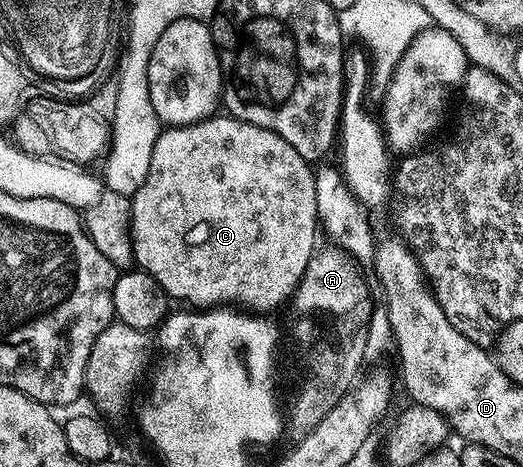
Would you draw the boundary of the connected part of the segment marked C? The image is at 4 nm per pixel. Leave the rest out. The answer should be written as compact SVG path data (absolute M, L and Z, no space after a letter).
M230 115L206 117L192 125L172 125L160 132L157 143L153 143L153 159L149 159L149 175L145 175L145 183L131 197L131 236L135 246L135 262L138 268L149 276L155 277L168 298L180 297L188 301L191 307L247 307L256 305L256 310L273 309L283 300L290 298L299 280L303 278L305 267L311 254L317 248L315 229L320 228L317 211L317 190L314 187L316 170L281 135L269 131L265 127L257 127L253 123L237 119Z

